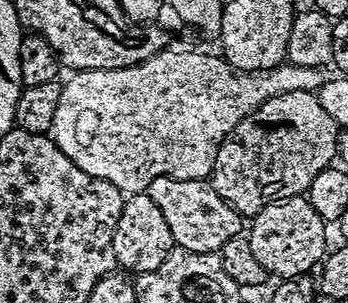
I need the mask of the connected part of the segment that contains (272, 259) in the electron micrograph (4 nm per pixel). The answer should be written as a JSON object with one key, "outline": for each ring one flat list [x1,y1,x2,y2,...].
{"outline":[[299,195,269,201,249,222,248,236,256,260,271,278,293,279,307,276,325,258,328,252,326,229,327,222,316,215,316,207,312,207,305,196]]}

